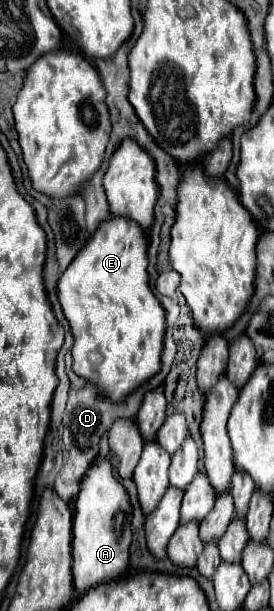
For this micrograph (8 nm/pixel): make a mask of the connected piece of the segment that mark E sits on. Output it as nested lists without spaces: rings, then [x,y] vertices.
[[[113,216],[91,236],[87,246],[75,256],[75,262],[59,278],[59,302],[73,332],[73,370],[77,376],[93,382],[103,396],[123,402],[135,388],[145,384],[161,370],[161,352],[165,338],[165,310],[149,288],[147,276],[147,238],[145,232],[123,216]]]

